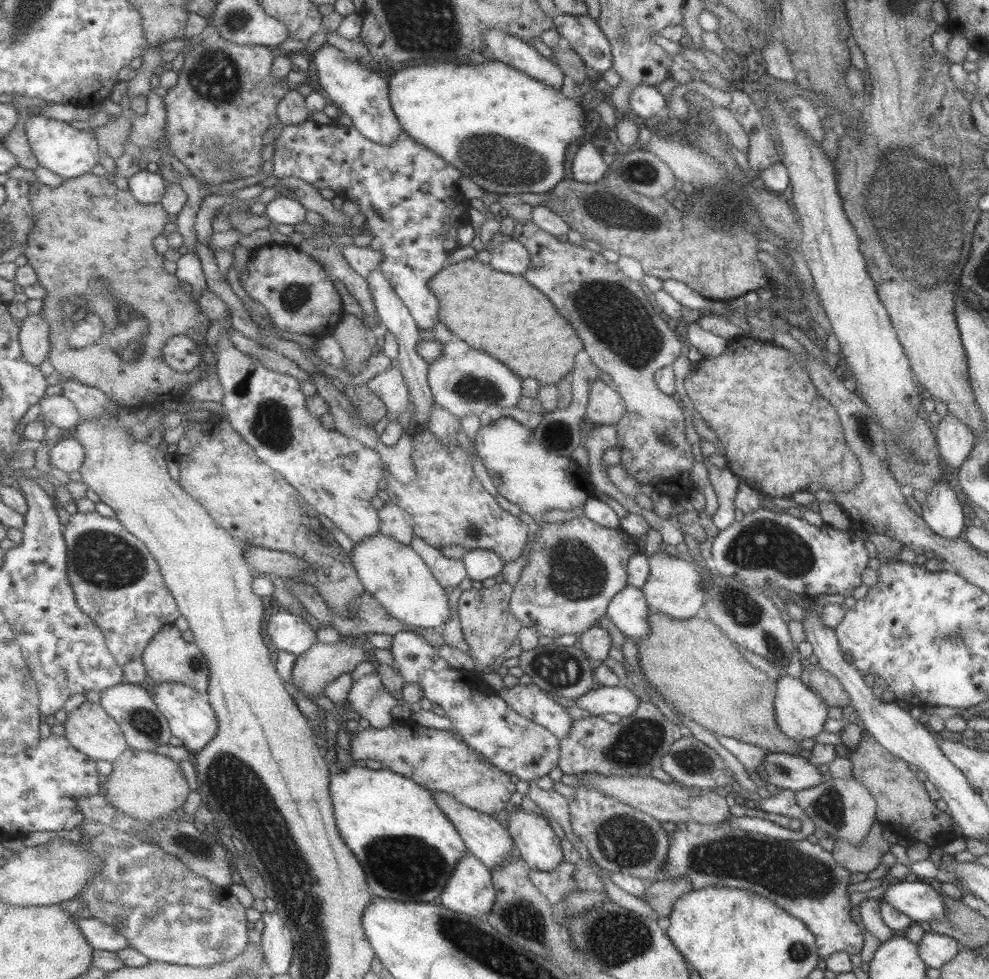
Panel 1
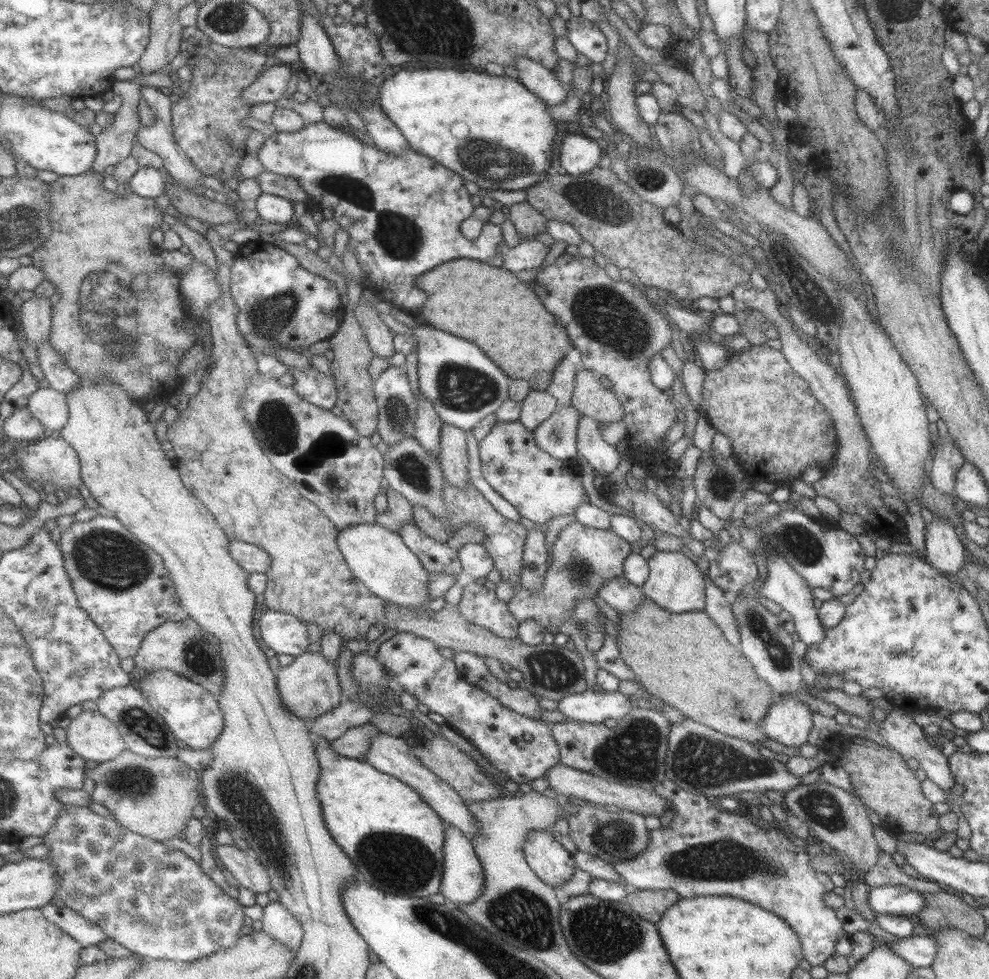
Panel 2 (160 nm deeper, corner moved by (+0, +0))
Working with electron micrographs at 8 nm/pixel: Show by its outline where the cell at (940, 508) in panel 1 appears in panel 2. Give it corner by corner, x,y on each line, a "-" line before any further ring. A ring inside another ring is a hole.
935,517
925,524
925,554
923,560
937,573
961,577
961,567
965,563
965,549
948,520

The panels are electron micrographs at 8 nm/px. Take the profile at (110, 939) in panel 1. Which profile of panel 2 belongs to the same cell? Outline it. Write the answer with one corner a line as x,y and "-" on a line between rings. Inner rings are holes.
49,903
40,909
47,920
60,926
85,947
98,946
102,940
109,939
100,926
93,924
93,922
87,920
85,916
72,908
55,906
55,904

